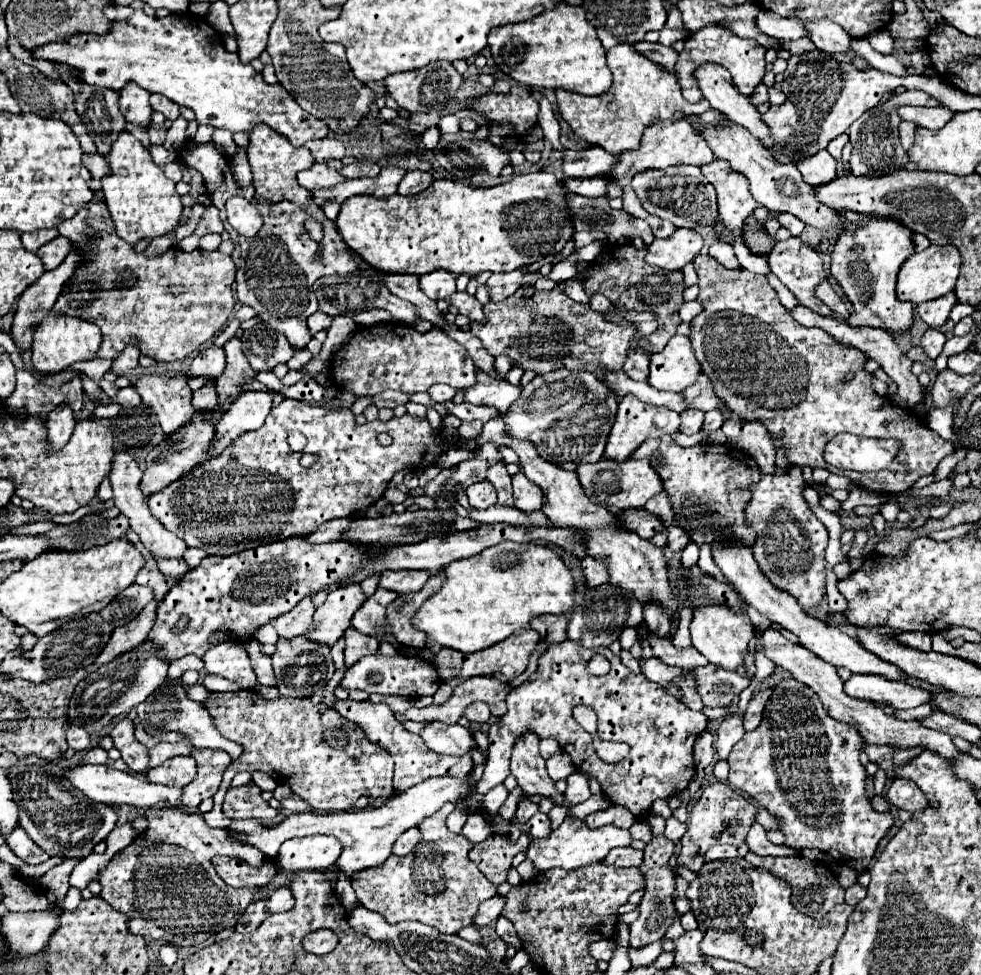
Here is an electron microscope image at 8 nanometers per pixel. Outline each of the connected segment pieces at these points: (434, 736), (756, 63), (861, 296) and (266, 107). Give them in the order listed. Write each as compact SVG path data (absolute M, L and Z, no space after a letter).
M439 721L429 723L421 733L425 745L435 753L465 755L471 749L479 749L471 731L461 725L445 725Z
M709 25L709 27L703 27L703 29L691 33L685 39L685 49L679 53L679 59L675 63L675 73L677 73L683 97L689 103L699 103L703 99L703 93L699 91L699 83L693 75L695 67L701 67L703 63L717 63L717 65L725 67L731 73L735 87L745 97L749 97L755 91L755 87L761 83L763 75L765 75L765 65L767 65L765 53L767 53L767 49L763 45L759 45L757 41L741 39L741 37L733 35L729 29L725 29L721 25Z
M861 215L857 231L841 231L831 253L831 275L853 305L853 313L847 319L851 327L877 327L901 335L913 325L913 305L899 301L895 295L899 267L915 253L911 235L913 233L895 219L875 219L867 215Z
M137 9L129 19L111 21L107 33L79 33L71 39L57 39L31 51L31 57L63 63L83 83L103 89L121 91L127 83L133 81L149 93L161 93L173 103L193 109L193 113L197 115L197 123L205 123L217 129L229 129L233 133L249 133L255 125L265 123L279 135L287 137L293 147L301 147L311 139L323 139L329 131L329 127L321 119L313 119L307 111L303 111L279 83L267 85L251 65L243 65L239 61L237 53L227 53L227 49L223 49L223 45L219 43L219 35L205 35L205 19L191 13L149 17L141 9Z

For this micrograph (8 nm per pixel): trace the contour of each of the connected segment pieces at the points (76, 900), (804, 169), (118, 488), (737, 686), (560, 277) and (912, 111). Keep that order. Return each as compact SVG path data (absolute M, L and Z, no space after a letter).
M71 887L69 893L67 893L67 899L63 901L63 909L65 911L73 911L79 903L81 903L81 891L75 889L75 887Z
M819 151L813 157L805 157L797 163L797 169L803 175L803 181L809 185L823 185L823 183L831 183L833 179L837 179L837 161L827 153L827 151Z
M115 453L115 461L113 461L113 471L111 471L111 487L113 487L113 501L115 501L115 507L119 507L119 511L123 515L129 517L131 521L131 529L139 535L141 543L153 553L153 555L159 555L159 557L183 557L187 545L183 543L183 539L179 539L177 535L173 535L171 531L167 531L159 519L151 517L151 511L147 507L147 497L141 493L139 489L139 481L141 481L141 475L143 471L137 467L137 463L131 459L129 453Z
M711 663L707 667L697 667L693 673L697 679L697 691L707 707L727 707L731 699L751 683L747 677Z
M567 257L565 261L553 265L553 271L547 275L547 279L553 279L555 283L561 283L561 281L569 281L571 277L577 275L577 261L575 257Z
M899 107L899 117L903 121L911 121L917 127L925 129L941 129L951 119L951 111L947 107Z

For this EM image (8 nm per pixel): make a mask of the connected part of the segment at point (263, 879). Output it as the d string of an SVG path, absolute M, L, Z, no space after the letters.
M215 856L213 865L217 875L229 887L267 887L281 871L279 865L273 867L269 863L263 863L263 867L249 867L247 863L227 856Z

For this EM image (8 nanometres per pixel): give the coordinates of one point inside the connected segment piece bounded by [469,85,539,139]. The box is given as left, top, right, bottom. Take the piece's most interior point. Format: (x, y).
(518, 107)

